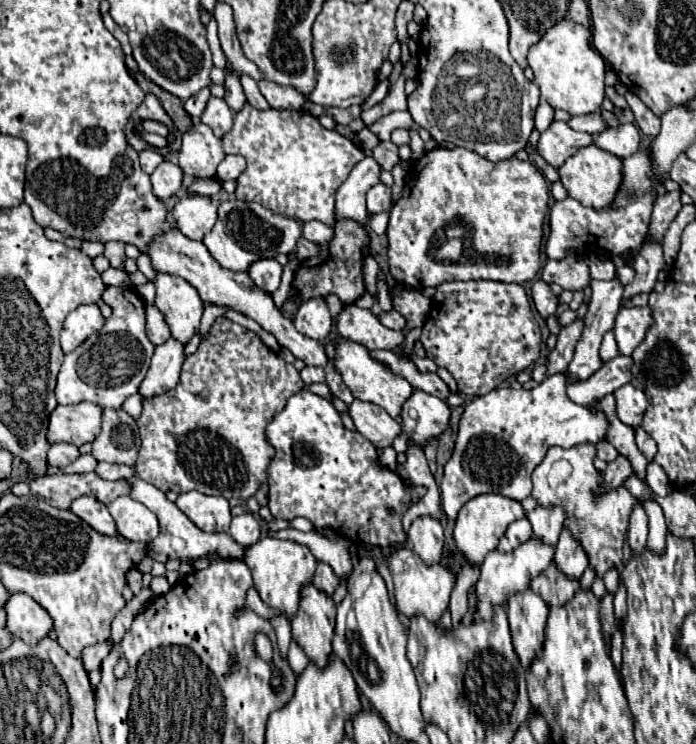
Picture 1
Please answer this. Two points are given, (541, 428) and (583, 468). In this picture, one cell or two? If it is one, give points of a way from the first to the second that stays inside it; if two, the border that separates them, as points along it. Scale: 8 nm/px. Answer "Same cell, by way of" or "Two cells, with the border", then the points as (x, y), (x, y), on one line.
Two cells, with the border (531, 495), (533, 470), (545, 459), (550, 448), (562, 447), (563, 449), (570, 449), (585, 442), (597, 443)

